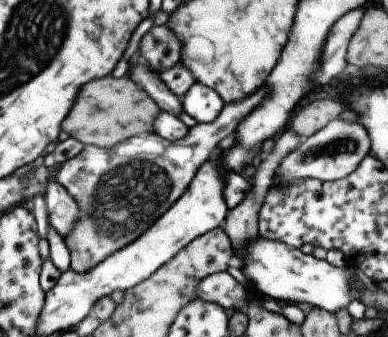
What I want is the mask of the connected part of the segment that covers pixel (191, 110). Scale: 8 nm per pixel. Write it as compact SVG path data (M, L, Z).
M196 82L189 87L189 90L181 97L184 112L198 123L213 122L226 105L224 100L208 86Z

